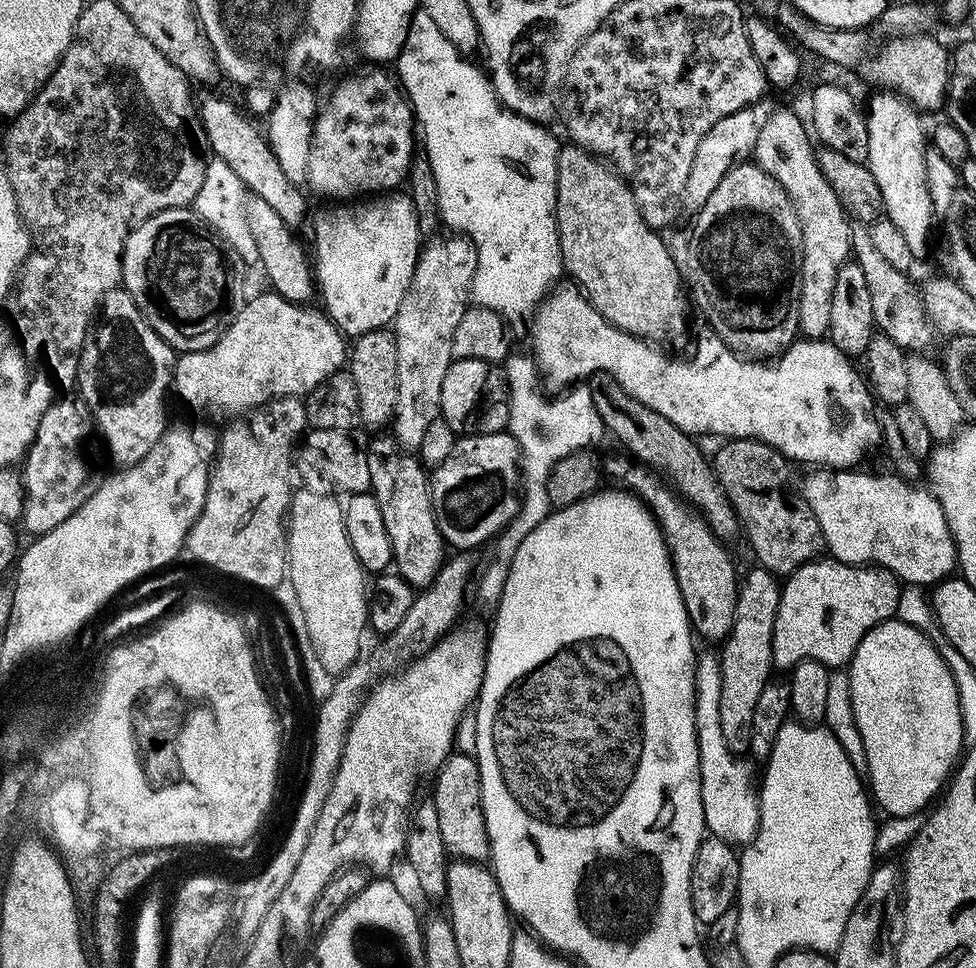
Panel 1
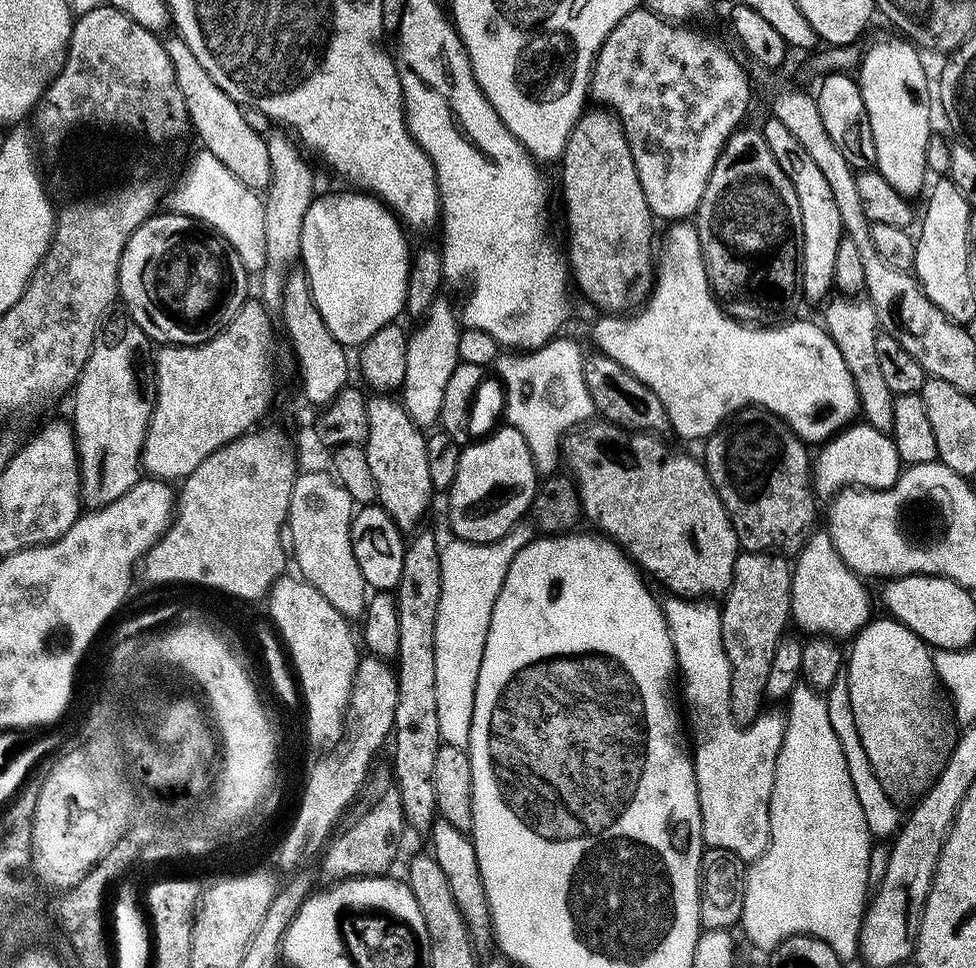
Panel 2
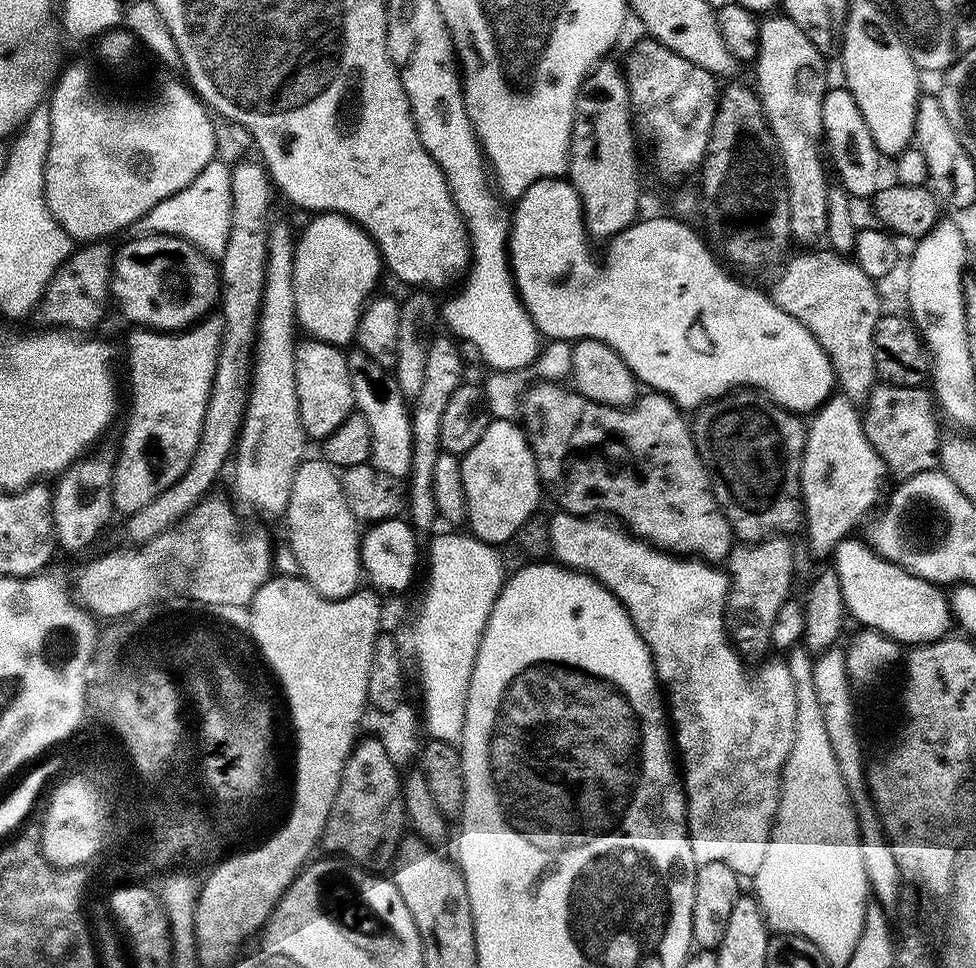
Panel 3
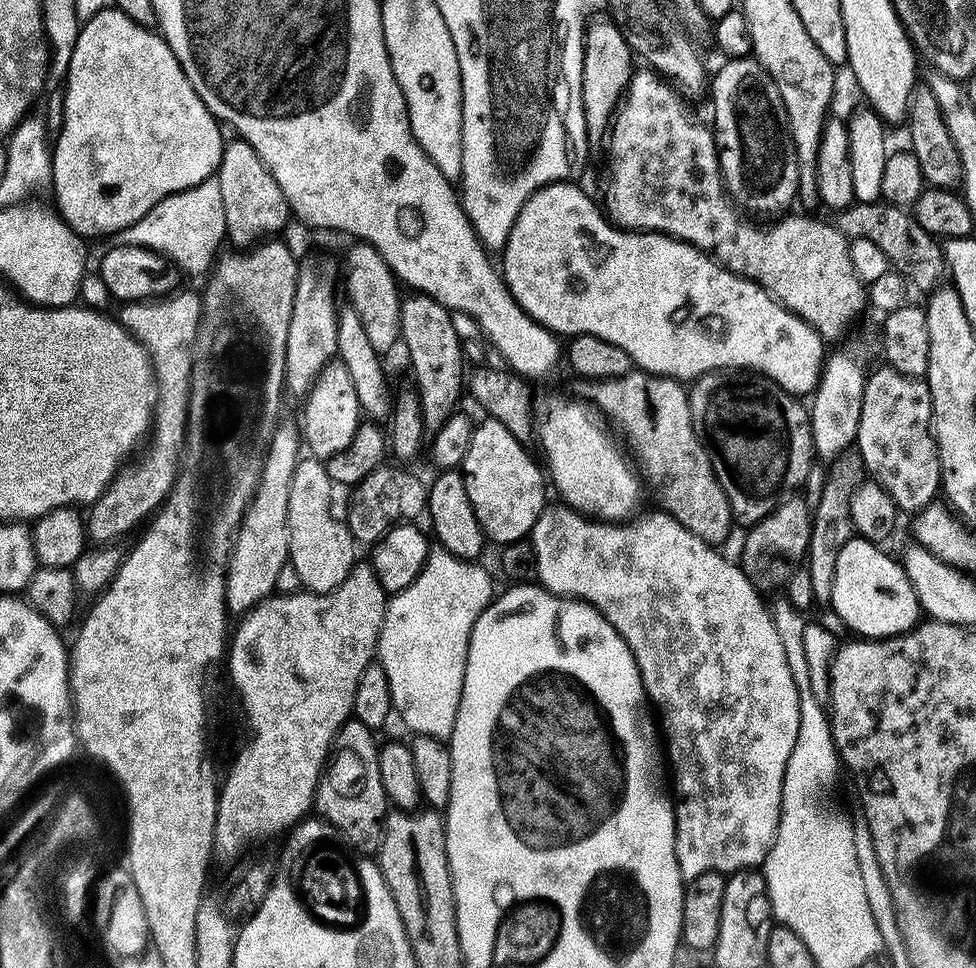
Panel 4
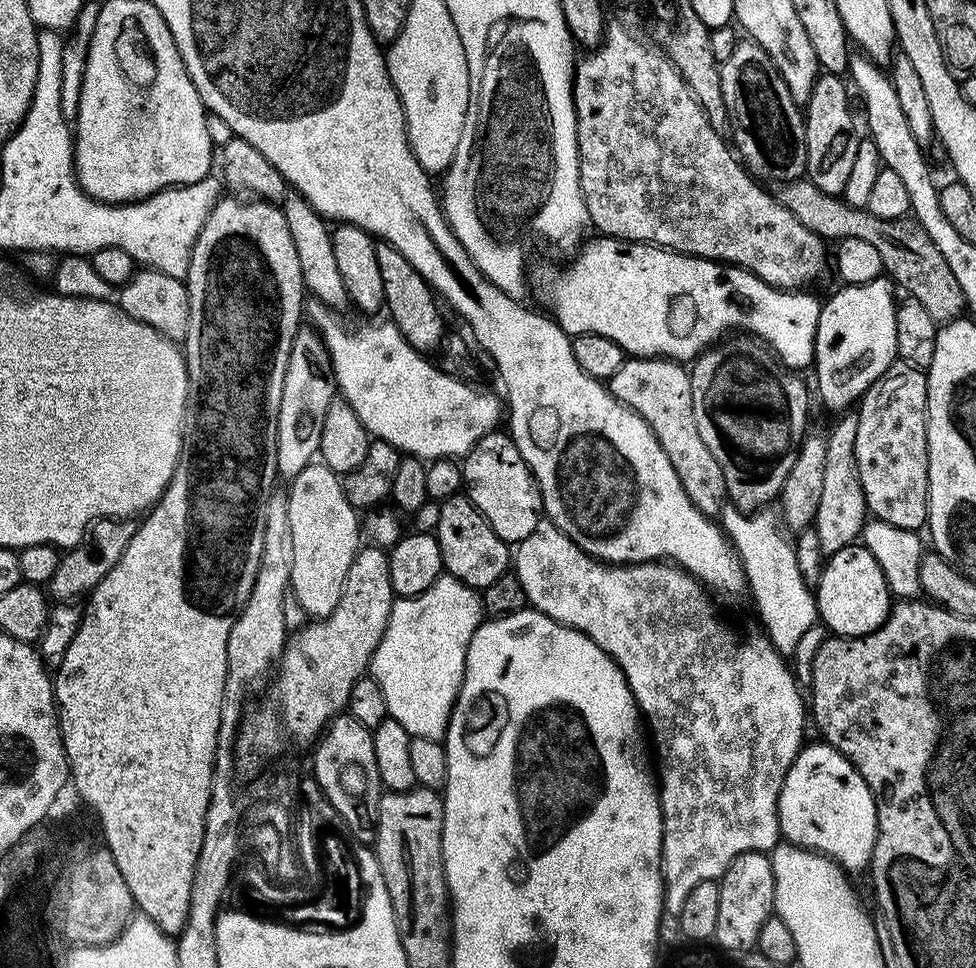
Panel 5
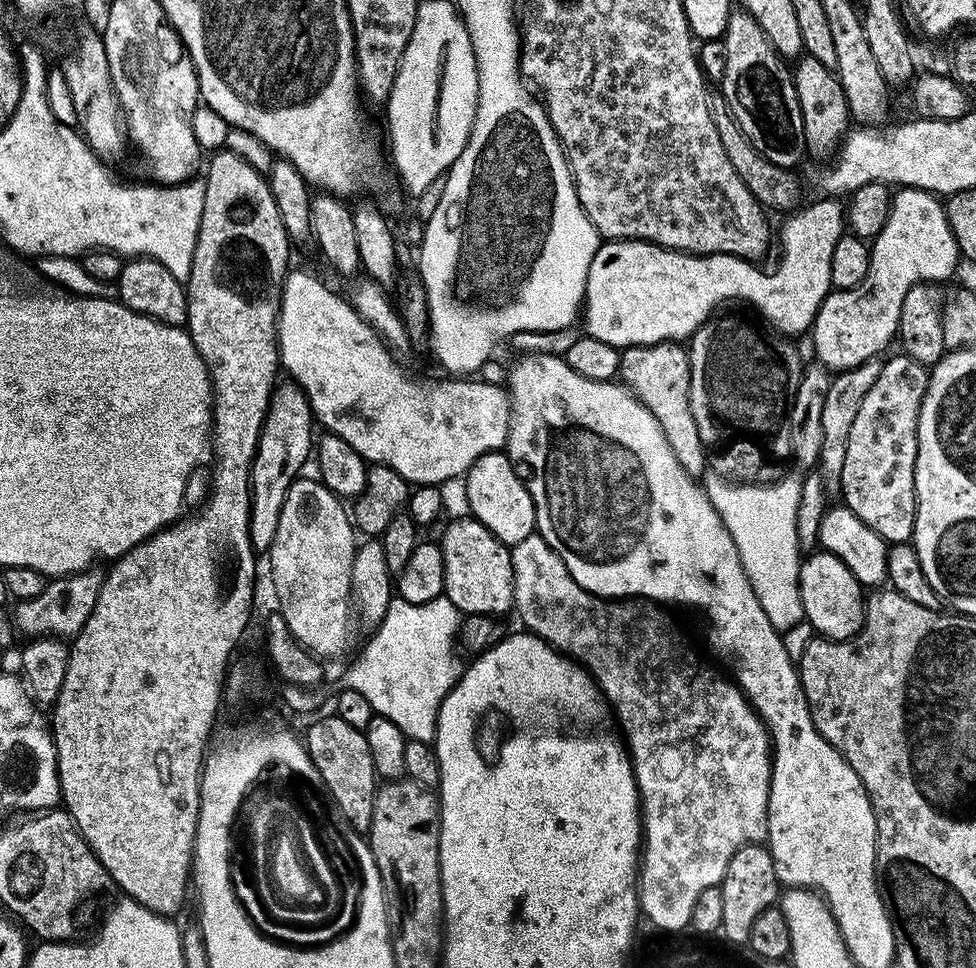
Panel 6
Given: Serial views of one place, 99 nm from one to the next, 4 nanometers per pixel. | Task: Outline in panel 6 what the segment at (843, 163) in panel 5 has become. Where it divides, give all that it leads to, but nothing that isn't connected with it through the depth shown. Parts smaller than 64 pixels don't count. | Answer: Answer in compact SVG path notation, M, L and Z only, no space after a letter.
M805 55L794 68L796 97L802 110L804 146L809 157L831 161L840 151L841 143L850 131L850 115L846 94L840 79L833 69L822 66L818 58Z

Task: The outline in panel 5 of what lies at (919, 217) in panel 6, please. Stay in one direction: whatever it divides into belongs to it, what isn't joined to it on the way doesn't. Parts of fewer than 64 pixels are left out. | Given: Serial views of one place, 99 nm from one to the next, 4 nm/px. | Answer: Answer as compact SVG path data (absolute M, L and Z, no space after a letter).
M883 276L874 282L840 288L821 305L812 363L818 394L823 404L837 414L851 409L898 358L898 304L891 294L893 283Z

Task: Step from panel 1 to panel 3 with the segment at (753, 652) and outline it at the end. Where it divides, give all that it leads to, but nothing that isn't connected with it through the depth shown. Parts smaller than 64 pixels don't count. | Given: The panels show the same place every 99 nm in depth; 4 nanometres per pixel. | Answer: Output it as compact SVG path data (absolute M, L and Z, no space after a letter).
M771 536L758 544L733 547L728 555L726 575L730 583L726 623L731 639L741 649L769 651L774 618L777 617L778 610L782 609L782 604L793 595L792 579L796 576L796 556L792 553L792 544L788 540L791 539Z

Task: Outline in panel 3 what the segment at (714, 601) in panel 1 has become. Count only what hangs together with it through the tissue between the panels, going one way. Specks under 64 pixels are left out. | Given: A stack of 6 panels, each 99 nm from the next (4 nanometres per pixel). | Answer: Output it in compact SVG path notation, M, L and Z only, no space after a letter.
M541 379L539 382L536 382L536 385L534 384L523 393L522 412L523 414L525 412L528 417L522 420L522 424L526 429L527 435L530 437L532 453L536 459L536 469L540 475L543 491L547 495L549 492L556 499L555 507L557 509L569 512L575 516L595 517L597 514L603 514L605 517L615 518L632 535L640 537L641 540L647 540L650 544L655 544L657 548L662 548L665 552L687 554L689 557L699 558L705 562L727 561L728 555L734 547L732 527L726 518L726 514L720 509L720 503L716 501L716 496L712 493L712 478L708 475L708 467L704 465L704 459L698 454L696 440L692 436L689 421L687 419L684 421L685 413L670 397L662 392L648 390L629 408L615 408L609 404L594 402L571 387L565 386L563 388L563 383L560 382Z

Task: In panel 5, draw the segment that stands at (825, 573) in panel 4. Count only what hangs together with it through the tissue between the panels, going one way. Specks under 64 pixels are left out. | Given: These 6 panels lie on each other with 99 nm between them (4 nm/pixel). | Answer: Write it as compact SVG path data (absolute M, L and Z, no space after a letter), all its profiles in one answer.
M845 413L842 419L827 435L827 450L825 473L822 482L821 501L818 504L818 514L813 520L813 528L818 534L818 541L823 557L829 557L838 550L851 547L860 537L865 526L868 511L865 506L865 495L862 494L861 482L857 476L857 462L854 458L854 441L858 434L857 418L853 413Z

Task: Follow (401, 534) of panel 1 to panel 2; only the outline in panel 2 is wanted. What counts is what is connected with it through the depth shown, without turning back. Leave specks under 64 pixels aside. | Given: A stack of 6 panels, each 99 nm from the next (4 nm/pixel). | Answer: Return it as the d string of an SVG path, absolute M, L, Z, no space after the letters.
M372 394L368 396L368 409L366 418L370 418L370 430L368 438L362 447L366 454L366 462L370 462L370 474L376 483L376 500L380 507L394 518L394 522L400 531L408 534L421 527L424 515L432 504L434 489L430 482L430 469L426 463L426 436L422 429L410 418L410 414L404 409L399 399L388 394Z

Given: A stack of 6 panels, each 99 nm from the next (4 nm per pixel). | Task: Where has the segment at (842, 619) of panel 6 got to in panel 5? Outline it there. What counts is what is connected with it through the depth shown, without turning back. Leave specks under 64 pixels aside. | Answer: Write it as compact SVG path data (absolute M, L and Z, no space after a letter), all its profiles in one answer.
M863 546L844 548L827 557L814 595L816 611L824 627L829 633L846 637L867 636L882 627L894 603L894 596L874 554Z

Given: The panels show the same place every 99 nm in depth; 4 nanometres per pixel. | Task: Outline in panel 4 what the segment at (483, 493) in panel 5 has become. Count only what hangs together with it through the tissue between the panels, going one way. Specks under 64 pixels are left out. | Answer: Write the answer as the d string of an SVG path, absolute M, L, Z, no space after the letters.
M484 418L481 424L479 421L473 427L470 450L466 450L466 458L462 465L466 494L470 494L470 506L474 506L474 514L482 526L485 537L491 543L493 540L497 546L523 541L531 533L534 522L546 507L546 501L544 501L545 473L539 463L536 465L528 457L528 452L524 448L527 447L518 438L514 438L514 434L510 434L510 430L506 430L506 426L502 426L502 422Z

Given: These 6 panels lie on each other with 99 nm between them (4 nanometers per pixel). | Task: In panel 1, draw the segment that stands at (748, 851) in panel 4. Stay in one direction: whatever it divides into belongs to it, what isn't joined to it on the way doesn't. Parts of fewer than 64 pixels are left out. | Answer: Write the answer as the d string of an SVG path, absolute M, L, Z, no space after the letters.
M715 651L699 653L696 661L696 737L700 751L700 797L704 811L704 826L711 835L722 838L733 846L747 846L756 836L760 825L760 798L758 784L752 781L752 768L744 760L732 757L729 737L725 736L720 721L718 702L722 692L722 678L720 677L720 657Z

